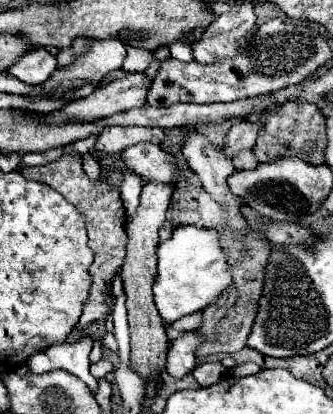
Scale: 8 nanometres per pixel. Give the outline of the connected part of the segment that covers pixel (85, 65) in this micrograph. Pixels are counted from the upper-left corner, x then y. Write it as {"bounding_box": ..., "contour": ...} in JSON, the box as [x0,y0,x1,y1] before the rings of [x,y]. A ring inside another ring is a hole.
{"bounding_box":[45,40,125,96],"contour":[[[89,40],[89,48],[71,66],[57,70],[45,82],[45,96],[53,94],[53,88],[79,88],[85,84],[97,84],[111,70],[121,68],[125,58],[125,44],[121,40]]]}

